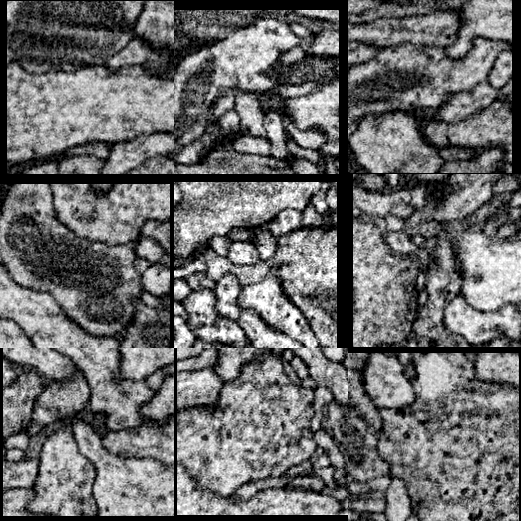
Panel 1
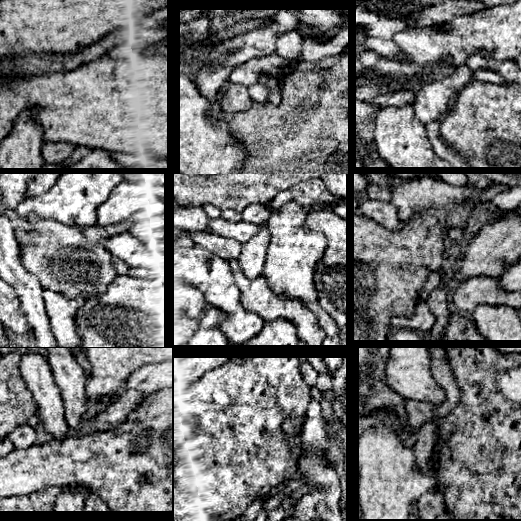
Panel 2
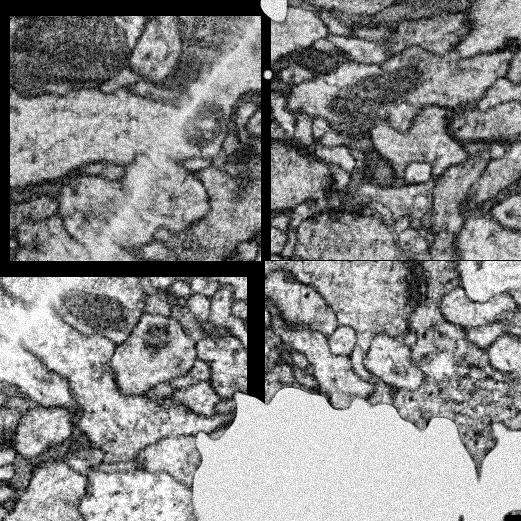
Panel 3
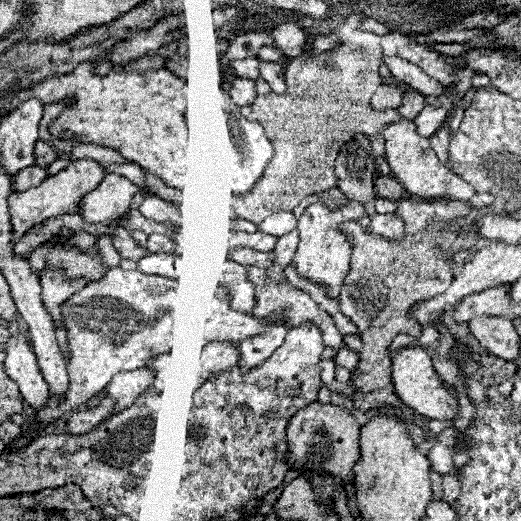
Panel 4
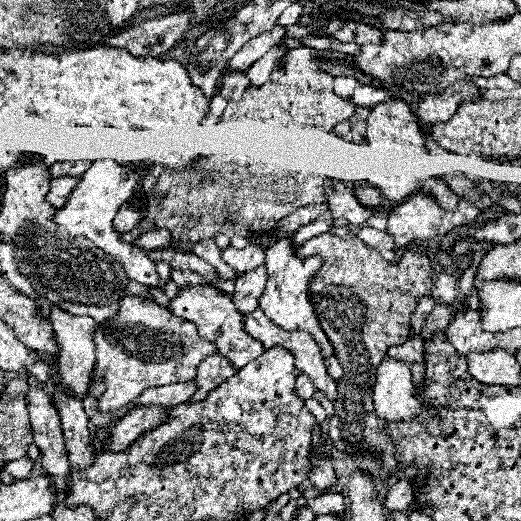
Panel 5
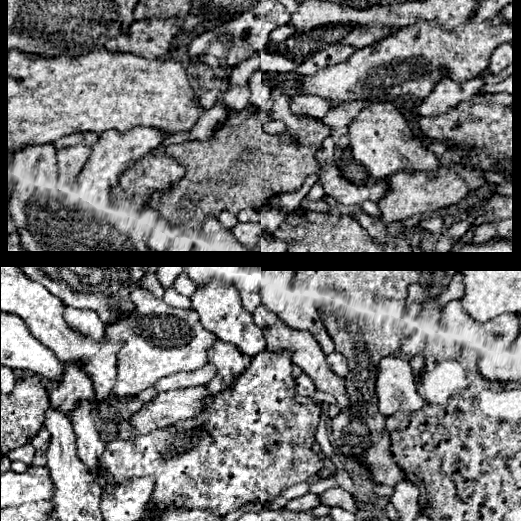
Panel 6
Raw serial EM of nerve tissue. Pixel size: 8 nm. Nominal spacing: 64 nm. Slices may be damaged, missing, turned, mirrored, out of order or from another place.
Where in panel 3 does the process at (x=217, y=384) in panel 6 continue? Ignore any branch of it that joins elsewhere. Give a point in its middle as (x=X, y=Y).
(x=235, y=371)

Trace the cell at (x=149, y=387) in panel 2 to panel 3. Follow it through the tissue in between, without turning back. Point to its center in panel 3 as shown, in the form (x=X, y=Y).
(x=201, y=372)

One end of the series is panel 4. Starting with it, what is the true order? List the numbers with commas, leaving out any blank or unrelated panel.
4, 2, 5, 6, 1, 3

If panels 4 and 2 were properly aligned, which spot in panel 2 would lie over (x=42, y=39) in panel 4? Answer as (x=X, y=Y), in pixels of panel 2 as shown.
(x=50, y=40)

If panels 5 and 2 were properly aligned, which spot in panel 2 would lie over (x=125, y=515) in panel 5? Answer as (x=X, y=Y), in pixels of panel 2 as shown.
(x=124, y=494)

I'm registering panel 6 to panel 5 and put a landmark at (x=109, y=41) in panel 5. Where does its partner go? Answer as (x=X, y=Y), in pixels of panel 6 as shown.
(x=111, y=42)

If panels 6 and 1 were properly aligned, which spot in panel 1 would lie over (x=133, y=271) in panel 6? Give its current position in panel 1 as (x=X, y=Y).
(x=123, y=273)

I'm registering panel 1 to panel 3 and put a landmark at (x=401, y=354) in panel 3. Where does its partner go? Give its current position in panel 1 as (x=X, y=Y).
(x=390, y=372)

